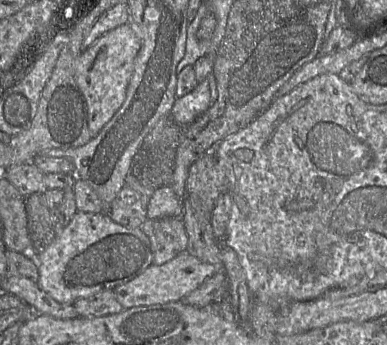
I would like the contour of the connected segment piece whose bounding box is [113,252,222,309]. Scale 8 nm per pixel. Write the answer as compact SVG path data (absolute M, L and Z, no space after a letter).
M184 252L162 265L152 264L139 276L123 285L117 286L113 291L116 299L124 309L178 302L218 271L222 270Z

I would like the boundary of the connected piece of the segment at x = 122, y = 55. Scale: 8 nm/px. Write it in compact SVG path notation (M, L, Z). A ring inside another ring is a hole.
M129 23L100 37L84 50L75 62L75 81L88 102L88 128L92 137L112 119L126 98L141 43Z

